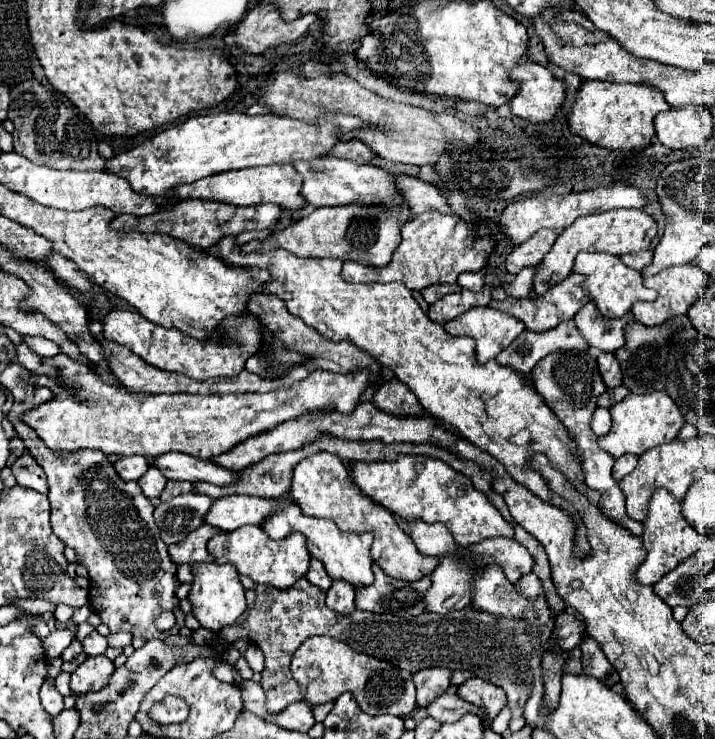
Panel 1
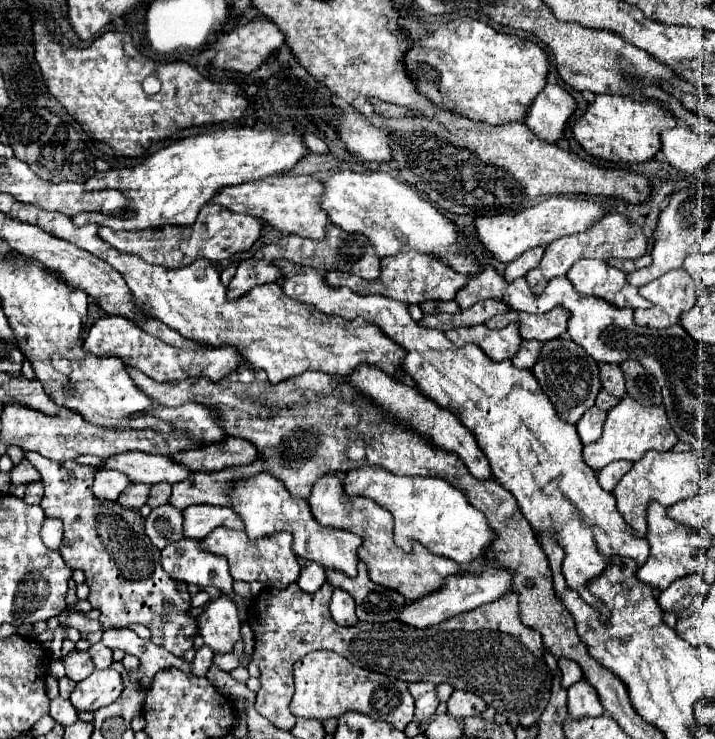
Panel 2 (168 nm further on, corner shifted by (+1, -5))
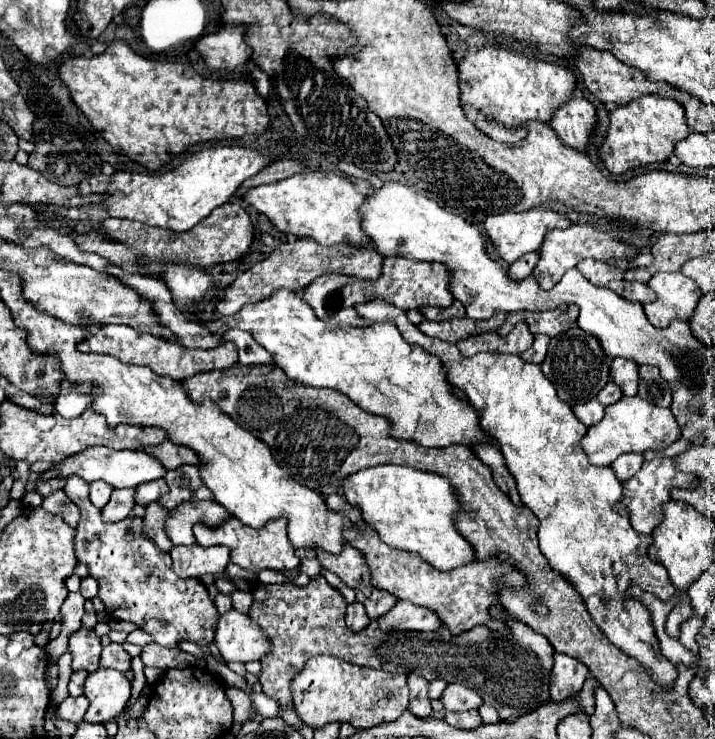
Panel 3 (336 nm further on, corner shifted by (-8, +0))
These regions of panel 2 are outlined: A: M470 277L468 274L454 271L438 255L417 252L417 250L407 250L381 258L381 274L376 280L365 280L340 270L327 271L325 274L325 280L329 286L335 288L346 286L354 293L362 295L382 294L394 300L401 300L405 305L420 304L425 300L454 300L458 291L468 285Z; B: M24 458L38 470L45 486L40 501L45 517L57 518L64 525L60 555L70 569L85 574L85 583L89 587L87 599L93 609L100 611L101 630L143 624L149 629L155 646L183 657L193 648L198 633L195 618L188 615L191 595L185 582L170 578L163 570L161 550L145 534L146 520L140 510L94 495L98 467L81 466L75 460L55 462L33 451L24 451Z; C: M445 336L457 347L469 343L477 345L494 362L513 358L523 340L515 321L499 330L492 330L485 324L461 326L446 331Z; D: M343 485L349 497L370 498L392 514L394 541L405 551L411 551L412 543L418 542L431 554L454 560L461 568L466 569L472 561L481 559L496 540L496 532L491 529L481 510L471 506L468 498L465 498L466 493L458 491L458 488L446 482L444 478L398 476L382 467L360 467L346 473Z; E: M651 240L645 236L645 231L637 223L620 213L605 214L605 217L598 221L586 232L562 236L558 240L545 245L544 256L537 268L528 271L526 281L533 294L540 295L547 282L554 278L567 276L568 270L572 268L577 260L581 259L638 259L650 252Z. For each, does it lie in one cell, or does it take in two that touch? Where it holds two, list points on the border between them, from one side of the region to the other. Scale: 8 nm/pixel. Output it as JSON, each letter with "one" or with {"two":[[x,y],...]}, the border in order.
{"A":"one","B":"one","C":"one","D":"one","E":"one"}

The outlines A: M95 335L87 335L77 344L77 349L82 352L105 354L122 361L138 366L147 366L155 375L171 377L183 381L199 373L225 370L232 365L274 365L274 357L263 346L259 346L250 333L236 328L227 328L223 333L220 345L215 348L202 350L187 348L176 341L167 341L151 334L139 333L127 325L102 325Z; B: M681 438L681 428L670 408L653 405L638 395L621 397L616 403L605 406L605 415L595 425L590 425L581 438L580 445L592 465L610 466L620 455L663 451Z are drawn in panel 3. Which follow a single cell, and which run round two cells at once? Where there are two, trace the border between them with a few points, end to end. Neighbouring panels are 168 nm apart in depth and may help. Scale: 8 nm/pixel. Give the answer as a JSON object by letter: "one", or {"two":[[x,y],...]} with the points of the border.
{"A":{"two":[[221,341],[229,340],[236,347],[238,351],[237,361],[239,363]]},"B":"one"}

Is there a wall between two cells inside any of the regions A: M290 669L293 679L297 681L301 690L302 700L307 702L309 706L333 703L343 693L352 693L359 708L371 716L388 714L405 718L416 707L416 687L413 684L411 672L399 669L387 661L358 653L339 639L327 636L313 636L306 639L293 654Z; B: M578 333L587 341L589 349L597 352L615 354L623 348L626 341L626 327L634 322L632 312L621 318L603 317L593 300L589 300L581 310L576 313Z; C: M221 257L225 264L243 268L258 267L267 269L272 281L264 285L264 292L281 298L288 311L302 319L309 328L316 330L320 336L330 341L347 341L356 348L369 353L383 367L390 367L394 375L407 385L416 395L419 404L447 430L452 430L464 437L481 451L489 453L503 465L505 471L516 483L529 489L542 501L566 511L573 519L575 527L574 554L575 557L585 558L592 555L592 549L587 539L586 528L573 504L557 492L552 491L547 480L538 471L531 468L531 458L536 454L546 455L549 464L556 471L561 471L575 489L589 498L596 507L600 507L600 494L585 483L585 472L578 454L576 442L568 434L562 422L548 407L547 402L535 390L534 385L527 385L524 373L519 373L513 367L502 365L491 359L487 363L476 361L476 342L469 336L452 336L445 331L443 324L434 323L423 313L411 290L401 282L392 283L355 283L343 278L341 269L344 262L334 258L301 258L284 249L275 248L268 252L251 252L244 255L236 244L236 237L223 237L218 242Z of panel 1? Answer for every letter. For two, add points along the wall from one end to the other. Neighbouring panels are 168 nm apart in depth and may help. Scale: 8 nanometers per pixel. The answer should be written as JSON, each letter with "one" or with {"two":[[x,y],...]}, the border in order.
{"A":"one","B":"one","C":"one"}

